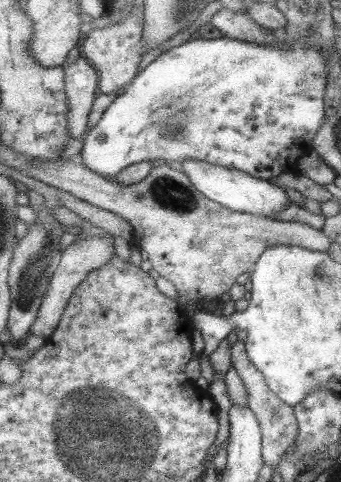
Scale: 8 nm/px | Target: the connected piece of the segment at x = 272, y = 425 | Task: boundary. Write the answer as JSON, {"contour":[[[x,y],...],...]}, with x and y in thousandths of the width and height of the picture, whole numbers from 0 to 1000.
{"contour":[[[692,705],[692,710],[674,718],[674,726],[677,759],[689,763],[698,780],[710,786],[727,820],[724,842],[748,855],[760,871],[771,956],[780,965],[815,965],[821,954],[839,950],[839,929],[856,923],[871,911],[877,880],[865,865],[859,842],[821,830],[821,824],[809,822],[804,813],[792,809],[777,780],[724,741],[718,710]]]}

